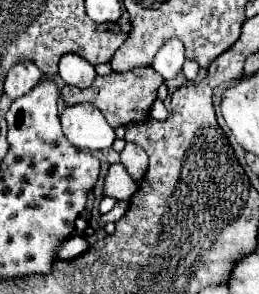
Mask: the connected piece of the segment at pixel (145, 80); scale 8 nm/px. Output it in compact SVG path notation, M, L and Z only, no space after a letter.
M146 66L146 68L138 68L138 70L110 72L108 76L96 76L92 86L88 86L86 90L80 90L76 86L65 85L62 88L61 95L68 106L80 104L80 102L94 104L104 114L108 124L112 128L118 128L118 126L128 126L128 124L144 122L148 118L150 106L154 104L156 92L162 86L162 82L164 82L164 78L160 74L156 74L152 70L152 66Z

